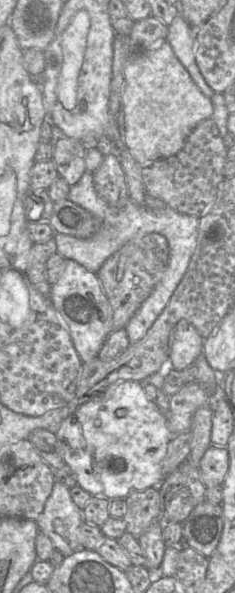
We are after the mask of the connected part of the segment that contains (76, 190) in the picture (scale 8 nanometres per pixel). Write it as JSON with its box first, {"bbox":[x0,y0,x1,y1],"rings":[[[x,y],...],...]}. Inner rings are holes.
{"bbox":[55,170,200,344],"rings":[[[87,170],[80,180],[70,187],[67,198],[95,217],[98,221],[98,231],[87,239],[55,232],[56,253],[59,253],[65,259],[75,260],[93,273],[97,274],[103,263],[133,238],[158,233],[168,241],[169,261],[167,269],[151,294],[143,301],[125,327],[130,344],[135,343],[146,334],[162,313],[186,273],[197,245],[200,217],[180,213],[171,207],[152,211],[145,205],[138,205],[132,200],[129,200],[122,208],[112,207],[97,194],[94,187],[93,172]]]}

